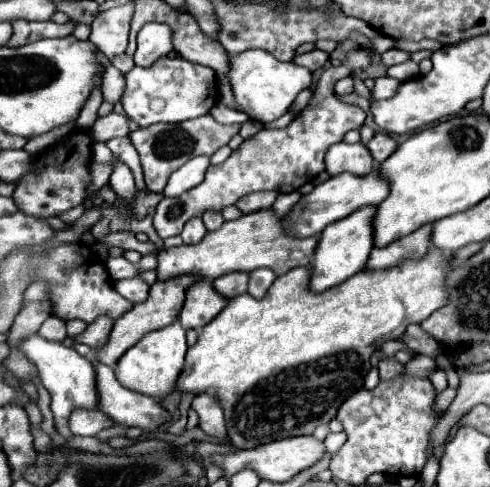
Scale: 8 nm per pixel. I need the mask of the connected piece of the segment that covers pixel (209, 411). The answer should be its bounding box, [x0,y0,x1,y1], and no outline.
[191,392,225,438]

